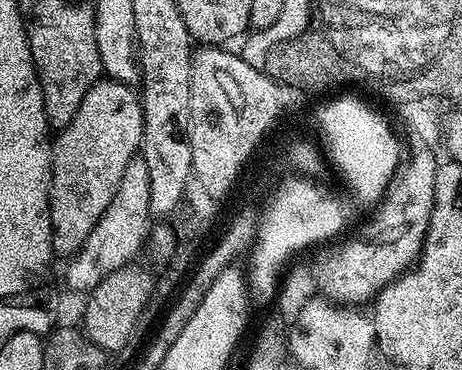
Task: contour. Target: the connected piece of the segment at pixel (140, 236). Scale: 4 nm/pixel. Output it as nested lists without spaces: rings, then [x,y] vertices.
[[[122,186],[118,194],[114,194],[114,202],[110,202],[110,206],[106,206],[106,214],[98,218],[98,226],[90,230],[90,238],[86,238],[83,249],[67,261],[68,269],[64,272],[64,280],[73,293],[87,293],[90,286],[99,284],[102,279],[101,273],[88,272],[88,256],[96,256],[100,264],[128,266],[135,261],[132,259],[139,254],[140,247],[149,239],[148,218],[150,219],[153,213],[148,205],[148,193],[143,187],[140,187],[141,189],[128,187]]]

